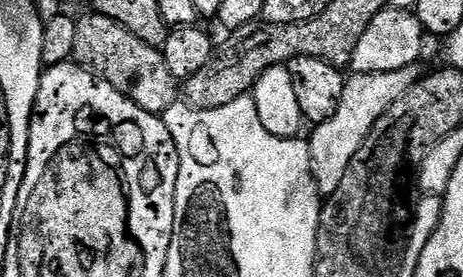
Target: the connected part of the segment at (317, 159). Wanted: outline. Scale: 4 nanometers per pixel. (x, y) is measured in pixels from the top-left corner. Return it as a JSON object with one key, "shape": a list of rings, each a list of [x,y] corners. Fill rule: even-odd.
{"shape":[[[412,65],[408,68],[400,68],[396,72],[351,73],[346,78],[344,92],[340,96],[340,108],[336,108],[336,112],[328,120],[317,123],[313,127],[314,135],[309,135],[308,138],[310,172],[314,176],[314,183],[318,185],[319,195],[329,196],[336,192],[336,188],[340,188],[340,180],[344,180],[344,172],[348,172],[348,164],[352,164],[356,152],[360,152],[364,140],[372,132],[372,128],[380,120],[380,116],[384,112],[388,112],[388,108],[392,108],[392,104],[396,104],[396,100],[400,100],[400,96],[404,96],[404,92],[408,92],[408,88],[412,88],[418,82],[420,77],[418,69],[417,65]]]}

